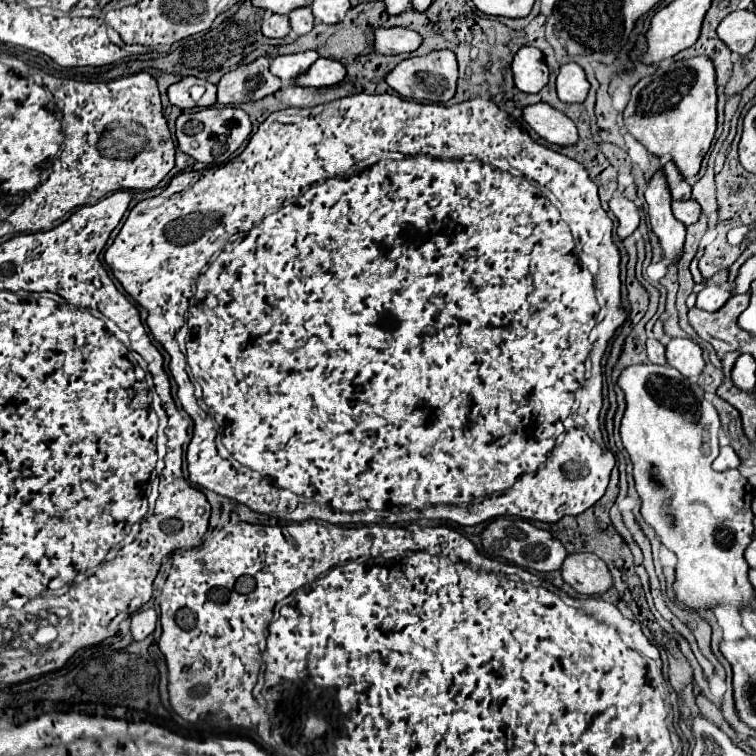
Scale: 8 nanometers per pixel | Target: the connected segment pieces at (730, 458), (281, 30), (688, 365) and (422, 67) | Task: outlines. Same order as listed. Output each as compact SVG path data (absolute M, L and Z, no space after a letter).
M721 447L719 449L719 455L715 457L715 461L711 463L711 467L715 471L727 471L727 469L733 469L733 467L739 467L739 459L735 455L735 451L731 447Z
M267 13L263 17L263 35L265 37L285 37L289 33L289 19L287 15Z
M671 339L667 343L667 365L675 367L687 379L695 379L701 375L705 361L701 357L701 347L691 339Z
M449 49L431 51L423 57L409 57L403 59L395 69L391 69L385 75L385 83L393 87L401 97L415 99L415 101L427 101L427 103L447 103L455 95L455 83L457 83L457 59L455 53Z

